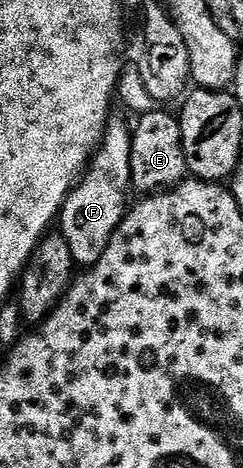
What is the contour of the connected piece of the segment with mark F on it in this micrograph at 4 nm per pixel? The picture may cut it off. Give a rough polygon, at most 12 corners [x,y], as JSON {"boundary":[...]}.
{"boundary":[[130,122],[105,136],[59,214],[78,266],[101,258],[131,194]]}

